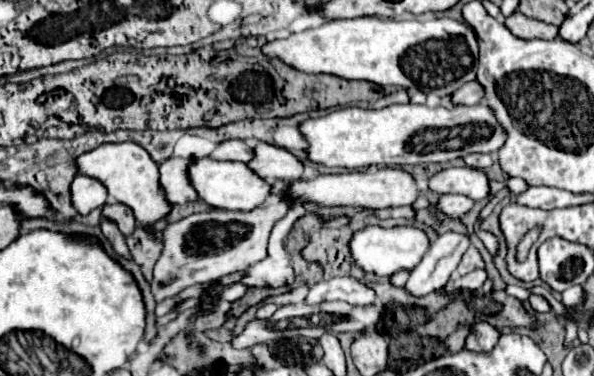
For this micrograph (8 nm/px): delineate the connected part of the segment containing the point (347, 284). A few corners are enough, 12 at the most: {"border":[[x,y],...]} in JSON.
{"border":[[334,277],[308,289],[308,305],[374,303],[374,291],[352,277]]}

